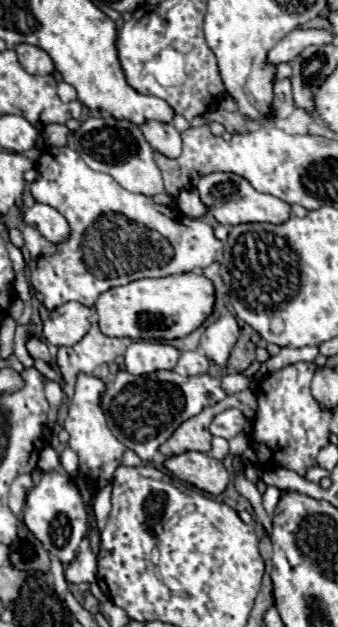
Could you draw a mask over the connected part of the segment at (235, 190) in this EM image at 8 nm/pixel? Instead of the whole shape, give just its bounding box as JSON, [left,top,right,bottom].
[198,172,290,224]

